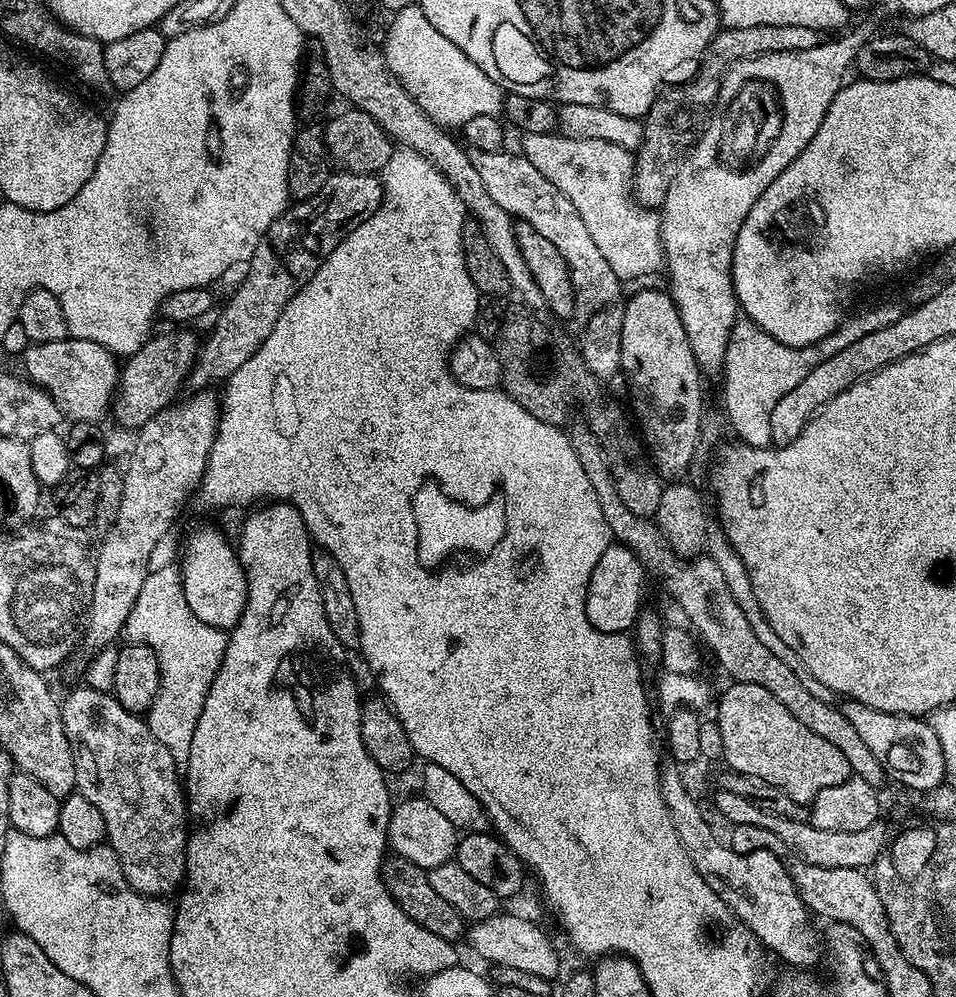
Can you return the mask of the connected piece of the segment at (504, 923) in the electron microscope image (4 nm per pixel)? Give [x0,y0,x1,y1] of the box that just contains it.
[466,914,560,981]

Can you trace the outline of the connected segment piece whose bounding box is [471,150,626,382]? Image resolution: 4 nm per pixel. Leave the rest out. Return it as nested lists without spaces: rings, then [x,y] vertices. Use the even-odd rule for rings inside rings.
[[[509,150],[498,152],[477,152],[471,153],[474,162],[474,170],[478,170],[478,175],[482,177],[482,183],[486,185],[486,190],[502,210],[506,210],[517,221],[531,226],[542,238],[550,238],[558,249],[558,254],[568,263],[568,273],[572,283],[572,293],[576,299],[576,311],[574,320],[580,323],[580,340],[578,336],[578,347],[580,356],[589,372],[597,381],[612,380],[622,372],[620,363],[622,362],[622,318],[624,317],[624,306],[626,303],[625,285],[614,274],[610,262],[606,262],[606,257],[602,255],[602,250],[598,250],[598,245],[594,242],[594,237],[590,235],[590,230],[586,230],[586,222],[582,222],[582,214],[574,210],[574,202],[546,178],[542,168],[534,166],[534,162],[528,160],[527,155],[515,156]]]

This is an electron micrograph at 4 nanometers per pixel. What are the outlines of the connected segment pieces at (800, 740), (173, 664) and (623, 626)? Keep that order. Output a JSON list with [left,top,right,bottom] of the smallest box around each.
[[714,682,852,806],[126,582,228,761],[586,542,646,633]]

